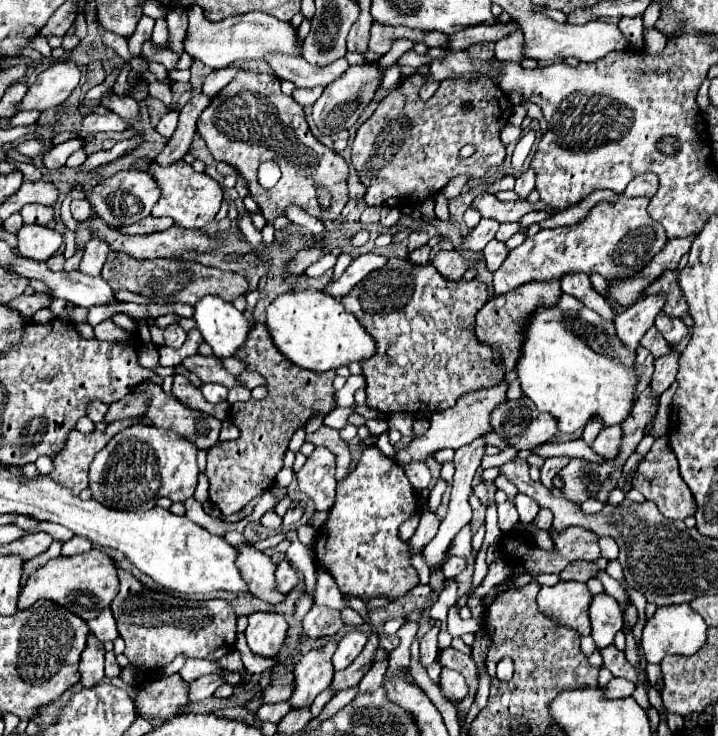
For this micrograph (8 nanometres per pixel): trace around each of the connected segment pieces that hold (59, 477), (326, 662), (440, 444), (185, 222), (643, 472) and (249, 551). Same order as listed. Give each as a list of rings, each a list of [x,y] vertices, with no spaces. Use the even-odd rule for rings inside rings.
[[[136,417],[122,421],[120,425],[108,425],[104,431],[92,431],[92,433],[80,433],[70,431],[68,439],[64,443],[64,449],[52,459],[54,471],[48,473],[50,479],[54,479],[58,485],[66,485],[74,495],[78,495],[82,489],[88,487],[88,467],[94,459],[94,455],[116,435],[122,427],[132,425],[134,421],[150,425],[148,419]]]
[[[328,643],[322,649],[314,649],[306,653],[294,667],[294,691],[288,699],[292,709],[306,709],[312,705],[318,693],[328,689],[328,681],[332,681],[332,655],[336,651],[336,643]]]
[[[498,383],[492,389],[478,389],[476,393],[466,393],[452,409],[434,413],[430,419],[430,429],[422,437],[414,437],[408,445],[398,449],[394,455],[394,463],[398,463],[400,467],[406,467],[410,463],[426,463],[426,459],[430,459],[436,451],[444,447],[458,449],[478,439],[482,433],[490,431],[490,413],[496,405],[500,405],[500,401],[506,401],[506,389],[508,383]]]
[[[138,159],[134,163],[134,169],[146,171],[154,177],[154,181],[160,187],[160,199],[152,209],[154,217],[172,217],[176,221],[176,225],[180,227],[188,227],[188,229],[204,229],[204,225],[208,225],[210,221],[214,221],[222,199],[224,199],[224,191],[218,185],[216,179],[212,179],[206,173],[196,173],[192,169],[192,165],[184,163],[182,159],[176,161],[174,165],[162,167],[156,161],[148,161],[148,159]]]
[[[662,436],[654,443],[654,447],[650,449],[646,459],[654,459],[654,461],[642,461],[642,465],[636,471],[636,477],[632,481],[632,487],[638,489],[648,501],[656,503],[656,507],[662,511],[664,517],[668,519],[686,519],[692,517],[696,513],[696,501],[688,489],[688,485],[684,485],[684,479],[680,479],[680,471],[676,455],[672,453],[672,447],[669,445],[667,436]]]
[[[236,545],[234,551],[236,567],[240,569],[240,575],[246,581],[250,593],[270,605],[278,605],[280,601],[284,601],[284,595],[278,593],[274,585],[276,565],[270,561],[270,557],[252,545]]]

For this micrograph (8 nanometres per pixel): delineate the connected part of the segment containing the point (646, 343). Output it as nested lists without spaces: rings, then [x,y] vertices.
[[[650,327],[650,329],[646,331],[646,335],[642,337],[640,345],[646,347],[654,357],[662,357],[662,355],[668,355],[668,353],[670,353],[670,343],[668,343],[668,341],[662,337],[662,333],[660,333],[658,329],[654,329],[654,327]]]

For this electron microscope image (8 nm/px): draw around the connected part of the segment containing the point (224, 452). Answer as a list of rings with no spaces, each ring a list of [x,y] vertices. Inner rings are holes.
[[[284,233],[276,237],[276,245],[270,247],[268,255],[268,283],[264,289],[260,289],[260,301],[256,305],[256,325],[250,329],[248,339],[244,345],[234,353],[236,359],[246,363],[248,371],[256,371],[266,379],[268,387],[268,399],[270,401],[248,401],[248,403],[234,403],[232,405],[232,421],[240,429],[240,437],[236,441],[218,443],[208,451],[208,467],[206,477],[210,481],[210,501],[220,509],[222,515],[238,513],[244,505],[248,505],[250,499],[258,497],[262,491],[270,489],[274,485],[276,473],[284,467],[282,459],[288,451],[288,443],[292,435],[306,425],[306,421],[314,415],[328,415],[336,407],[334,399],[334,387],[332,381],[336,377],[336,371],[324,371],[324,373],[308,373],[306,369],[296,369],[296,365],[284,361],[280,353],[276,353],[276,347],[272,345],[272,339],[268,337],[268,331],[264,329],[264,309],[280,295],[294,289],[296,277],[286,275],[284,265],[288,259],[304,247],[314,245],[320,239],[304,241],[296,233]]]

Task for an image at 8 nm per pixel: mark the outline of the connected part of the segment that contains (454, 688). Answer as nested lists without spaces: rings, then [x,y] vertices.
[[[448,667],[442,669],[442,675],[440,675],[440,689],[442,689],[442,695],[454,703],[454,701],[462,701],[468,693],[468,685],[464,681],[464,677],[458,673],[458,671],[452,671]]]

